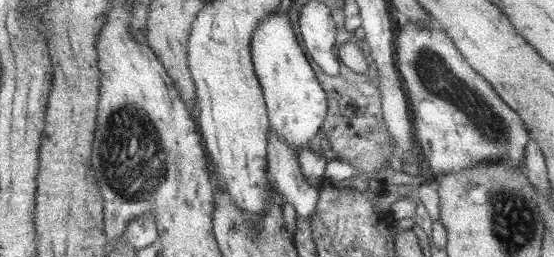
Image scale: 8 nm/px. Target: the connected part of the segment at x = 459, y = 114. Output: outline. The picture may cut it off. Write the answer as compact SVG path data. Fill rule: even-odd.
M434 21L427 27L409 22L396 40L395 64L409 101L415 142L435 176L500 161L526 175L525 148L531 140L528 129L484 77L472 69L448 33Z

